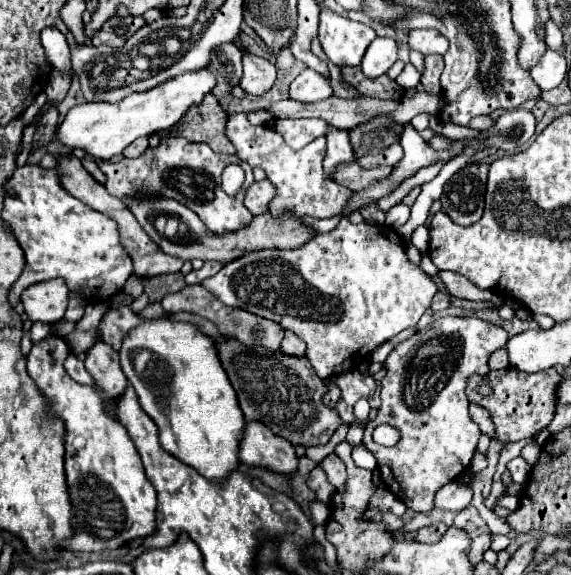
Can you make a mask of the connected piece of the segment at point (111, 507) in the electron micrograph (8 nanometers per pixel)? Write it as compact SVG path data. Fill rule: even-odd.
M58 334L36 342L28 354L28 374L38 388L54 402L54 410L64 418L66 454L64 468L74 506L74 536L60 546L74 552L108 552L132 538L150 536L156 526L156 490L148 482L138 450L130 442L126 428L106 412L100 394L82 386L64 370L68 344Z

